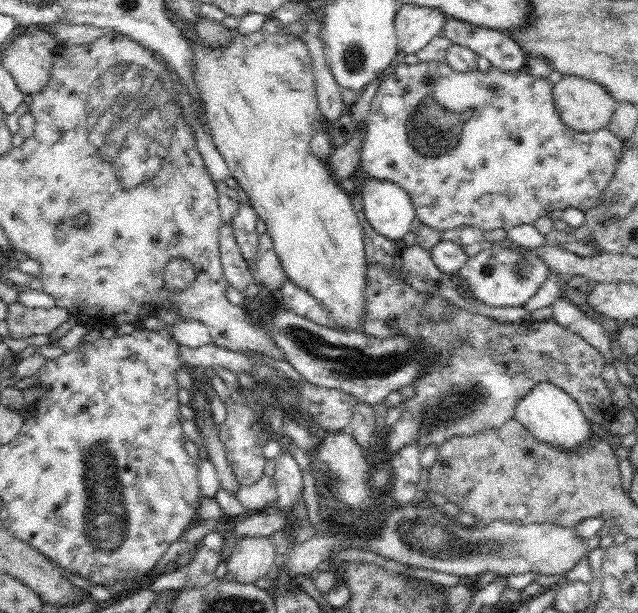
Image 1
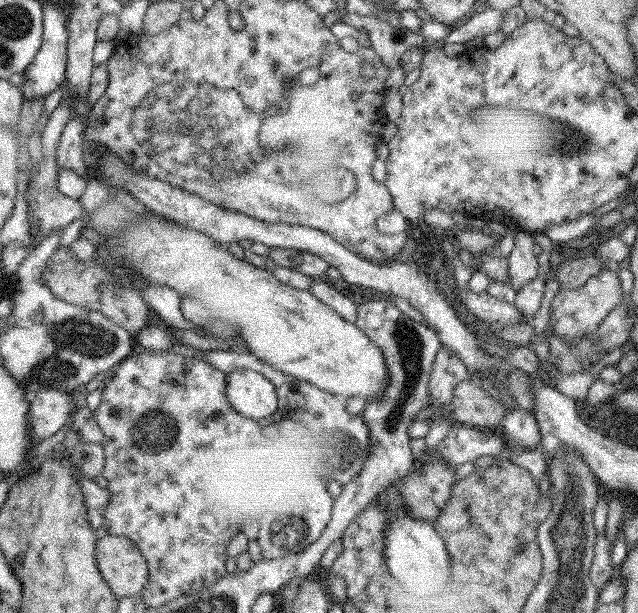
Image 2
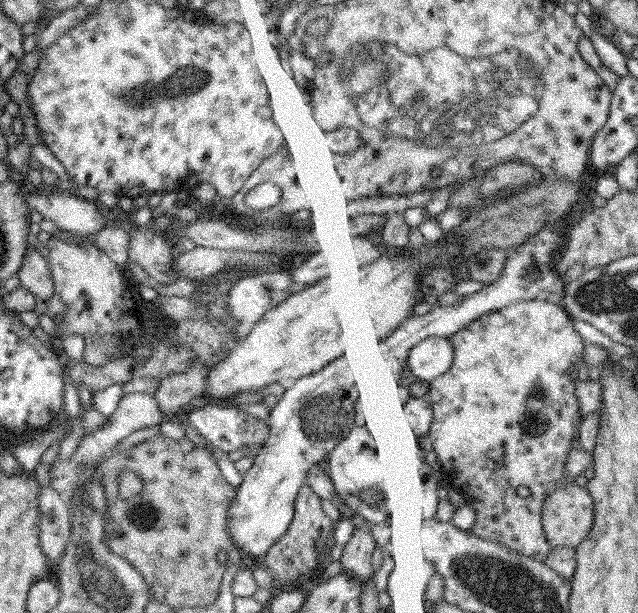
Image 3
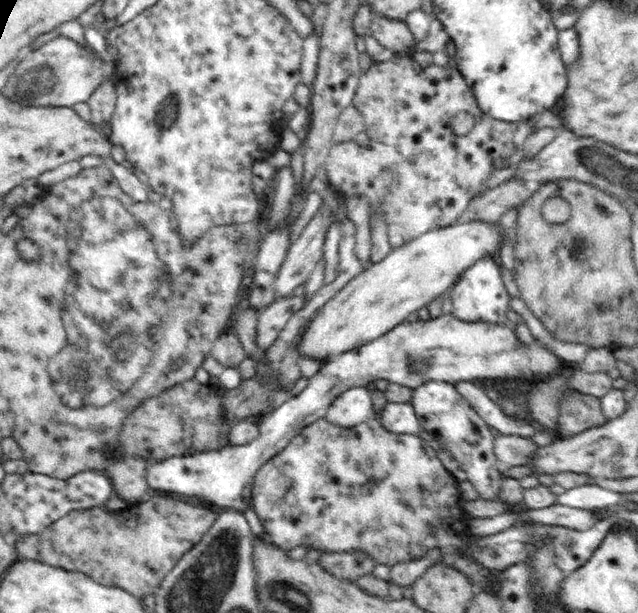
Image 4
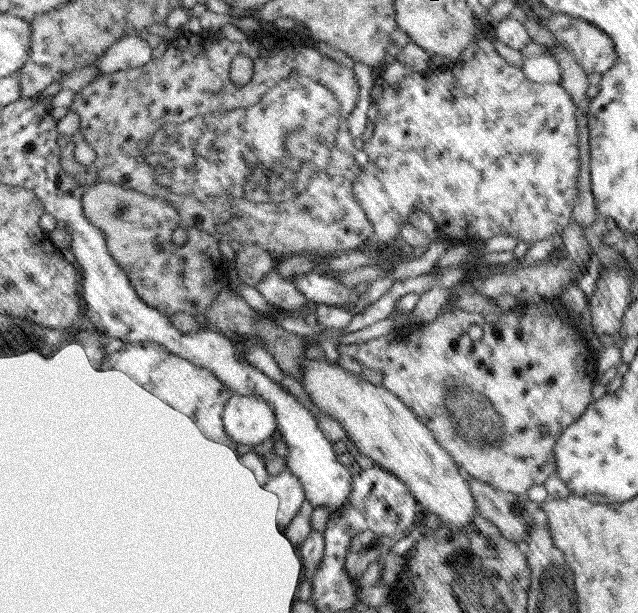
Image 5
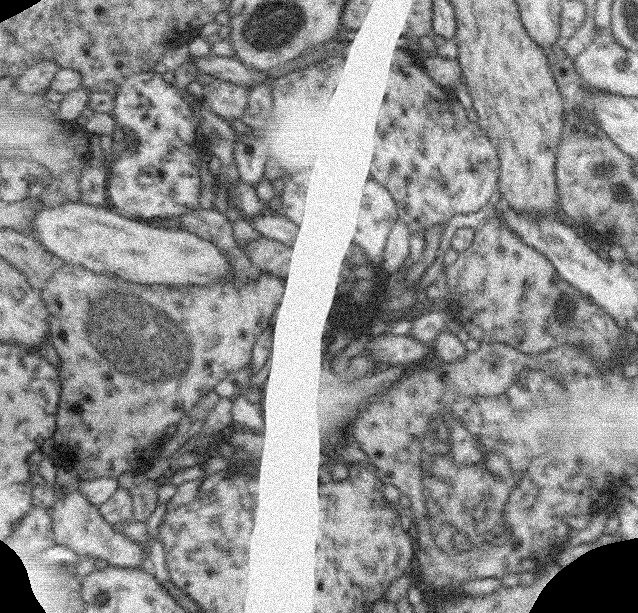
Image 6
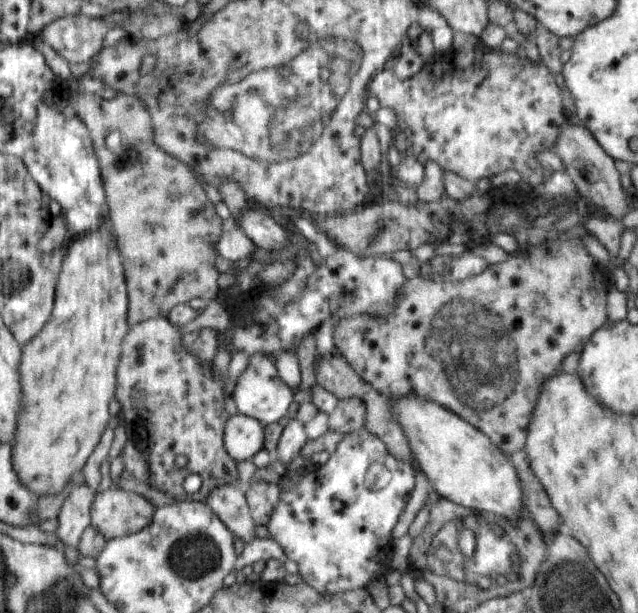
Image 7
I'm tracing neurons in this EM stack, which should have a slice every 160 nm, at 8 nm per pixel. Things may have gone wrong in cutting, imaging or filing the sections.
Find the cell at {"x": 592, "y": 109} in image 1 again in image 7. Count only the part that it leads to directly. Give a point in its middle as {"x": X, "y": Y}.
{"x": 117, "y": 513}

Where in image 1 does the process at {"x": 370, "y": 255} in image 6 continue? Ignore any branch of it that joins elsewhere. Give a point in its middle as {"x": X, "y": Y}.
{"x": 388, "y": 211}

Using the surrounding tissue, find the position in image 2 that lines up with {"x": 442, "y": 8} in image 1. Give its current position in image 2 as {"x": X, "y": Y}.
{"x": 37, "y": 422}

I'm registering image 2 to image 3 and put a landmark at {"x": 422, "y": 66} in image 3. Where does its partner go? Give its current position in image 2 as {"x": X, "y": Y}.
{"x": 268, "y": 109}

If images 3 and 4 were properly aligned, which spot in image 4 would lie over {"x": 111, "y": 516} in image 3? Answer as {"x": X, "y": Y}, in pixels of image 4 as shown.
{"x": 592, "y": 205}

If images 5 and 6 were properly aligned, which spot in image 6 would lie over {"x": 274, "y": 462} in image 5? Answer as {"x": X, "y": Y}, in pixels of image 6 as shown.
{"x": 273, "y": 176}

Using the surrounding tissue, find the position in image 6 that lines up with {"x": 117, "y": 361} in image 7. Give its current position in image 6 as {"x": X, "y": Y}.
{"x": 485, "y": 155}

